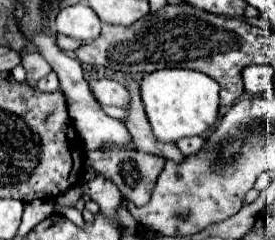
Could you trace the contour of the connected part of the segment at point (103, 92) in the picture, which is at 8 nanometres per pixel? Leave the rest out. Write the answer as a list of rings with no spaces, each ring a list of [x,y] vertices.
[[[109,77],[103,79],[93,79],[89,81],[89,89],[93,93],[93,97],[97,101],[101,101],[101,105],[117,105],[117,107],[127,107],[129,103],[129,93],[125,91],[125,87]]]

